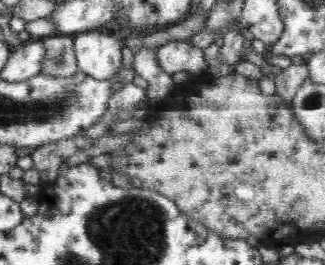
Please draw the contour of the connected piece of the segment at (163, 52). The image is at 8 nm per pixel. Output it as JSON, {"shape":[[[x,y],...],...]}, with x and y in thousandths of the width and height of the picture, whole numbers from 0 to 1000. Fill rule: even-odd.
{"shape":[[[585,151],[538,155],[480,185],[480,223],[498,260],[523,279],[578,272],[588,287],[634,283],[640,238],[628,223],[628,185],[600,181]]]}

